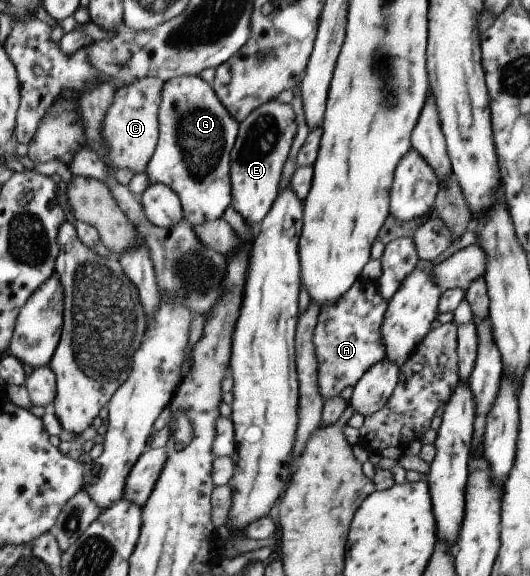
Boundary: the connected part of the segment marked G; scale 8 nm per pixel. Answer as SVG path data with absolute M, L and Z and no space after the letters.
M176 76L164 81L157 122L159 132L155 150L144 171L149 183L163 183L176 193L181 203L183 221L190 227L220 218L231 203L229 153L239 123L227 112L227 109L224 109L211 84L206 83L200 76Z

